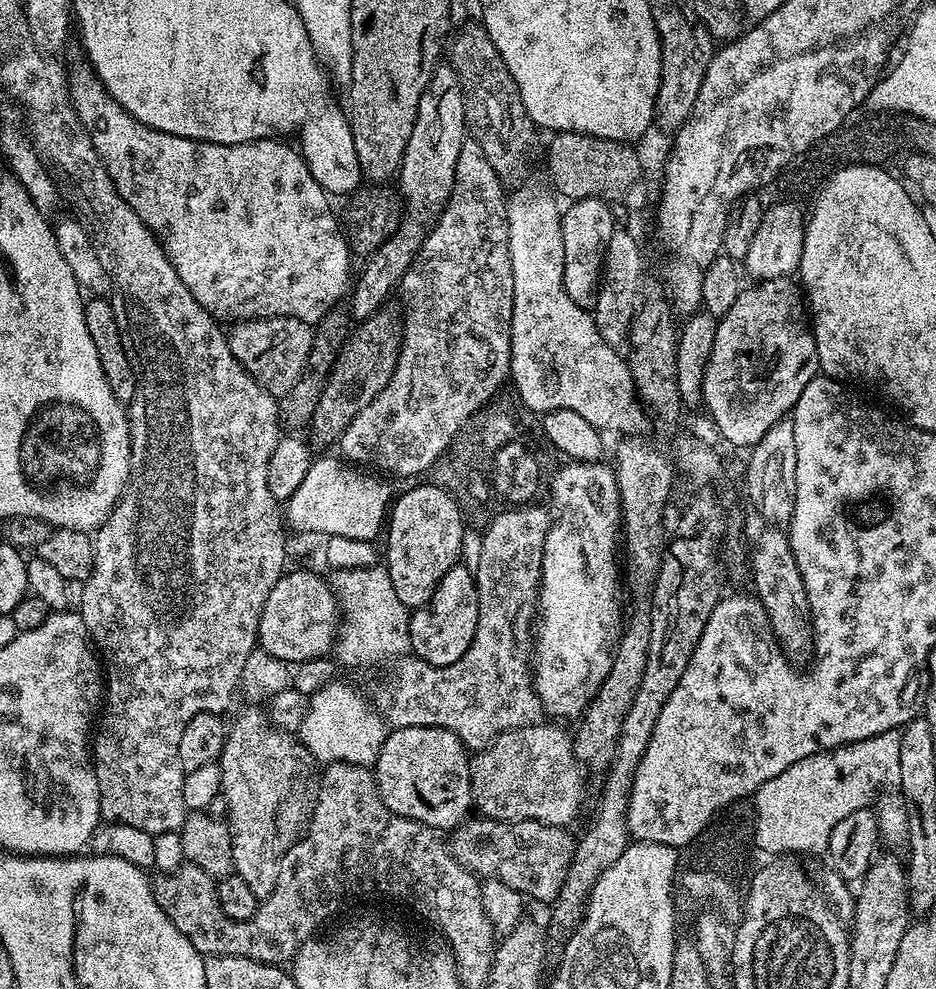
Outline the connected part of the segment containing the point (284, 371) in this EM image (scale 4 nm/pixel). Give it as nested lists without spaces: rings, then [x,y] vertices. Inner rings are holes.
[[[289,316],[265,320],[242,320],[231,325],[228,345],[238,362],[274,397],[288,395],[308,366],[308,356],[314,343],[313,325]]]

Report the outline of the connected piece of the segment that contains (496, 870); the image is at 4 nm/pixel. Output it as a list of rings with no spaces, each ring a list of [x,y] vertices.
[[[469,818],[451,829],[450,847],[453,856],[462,862],[477,878],[500,880],[511,890],[523,893],[529,901],[541,900],[545,906],[551,905],[558,898],[562,884],[570,870],[572,855],[576,849],[574,836],[567,827],[555,828],[533,820],[490,820],[487,818]]]

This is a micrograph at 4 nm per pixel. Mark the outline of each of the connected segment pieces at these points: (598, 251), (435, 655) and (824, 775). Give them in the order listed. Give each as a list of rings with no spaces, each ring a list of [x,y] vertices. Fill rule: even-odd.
[[[586,198],[569,203],[567,207],[562,212],[562,246],[564,247],[562,282],[566,286],[566,294],[570,294],[570,299],[573,302],[578,302],[578,306],[592,310],[596,306],[596,294],[600,288],[604,270],[604,256],[607,254],[607,246],[610,244],[611,235],[618,228],[618,222],[612,217],[611,210],[608,209],[611,207],[607,200]]]
[[[458,562],[444,575],[442,582],[438,582],[430,602],[426,602],[411,613],[408,621],[408,643],[411,651],[421,660],[430,662],[434,666],[450,666],[450,662],[458,662],[458,658],[462,658],[462,654],[466,654],[477,626],[478,590],[476,589],[476,577],[471,569]]]
[[[832,748],[794,762],[777,777],[762,784],[754,794],[753,804],[756,807],[753,843],[758,850],[768,854],[808,852],[823,855],[834,826],[846,818],[848,784],[844,784],[844,752],[836,756],[836,748]]]

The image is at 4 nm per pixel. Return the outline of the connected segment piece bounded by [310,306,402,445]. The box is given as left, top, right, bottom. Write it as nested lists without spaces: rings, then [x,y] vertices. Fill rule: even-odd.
[[[385,306],[372,316],[359,321],[339,345],[336,360],[324,381],[318,405],[310,425],[311,439],[320,444],[335,445],[355,415],[363,407],[370,406],[374,398],[387,386],[400,357],[402,312],[399,307]]]

